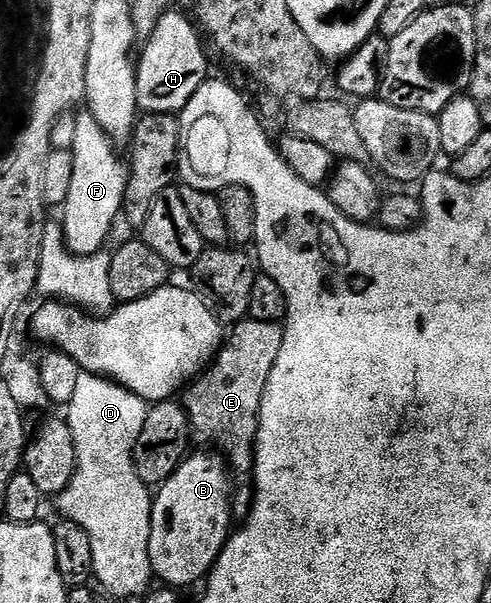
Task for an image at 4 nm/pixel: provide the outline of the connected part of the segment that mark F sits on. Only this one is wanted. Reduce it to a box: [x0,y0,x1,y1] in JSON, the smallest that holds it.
[59,112,129,254]

